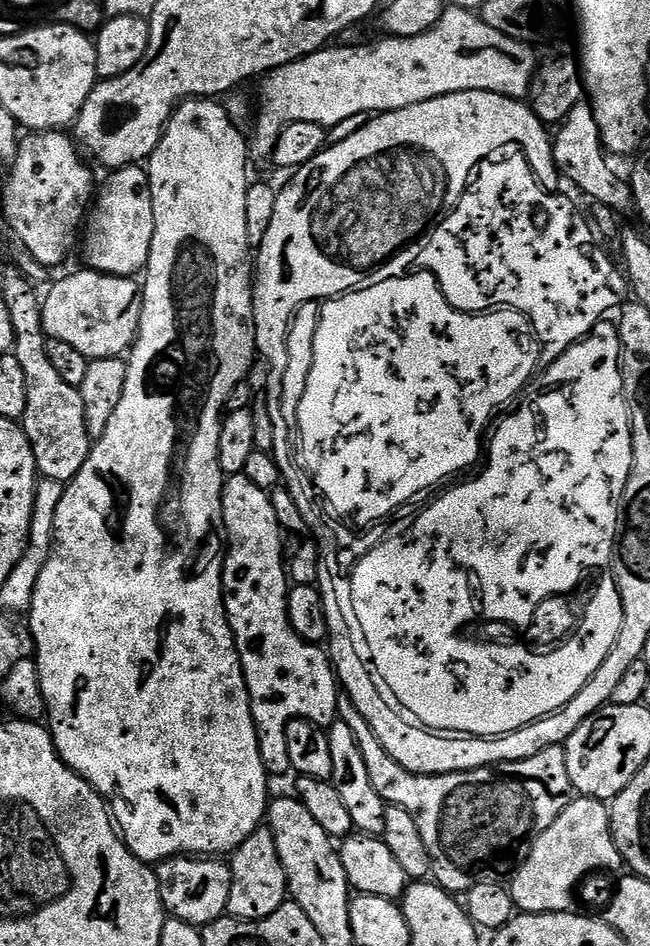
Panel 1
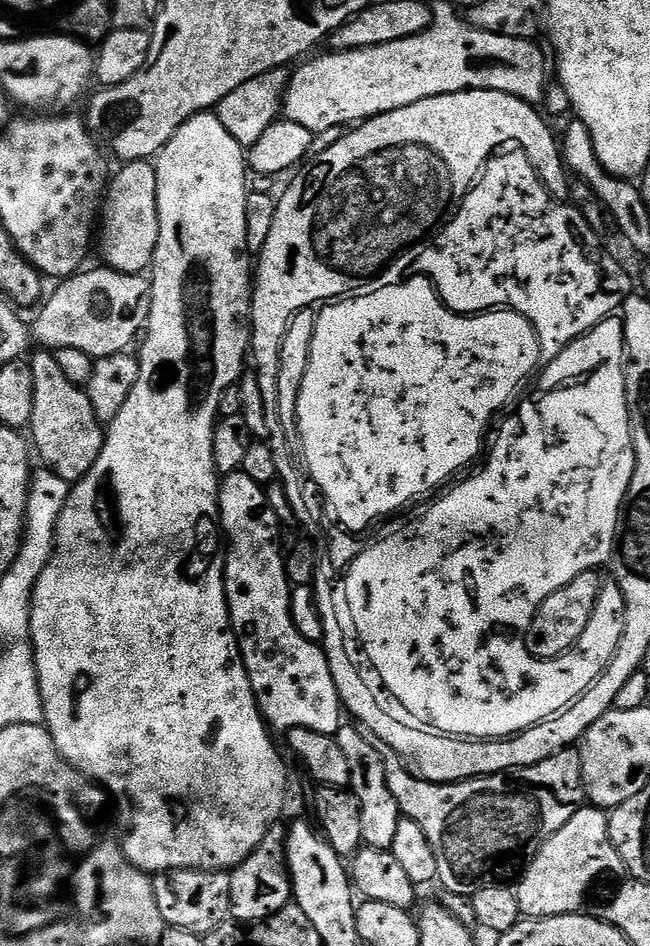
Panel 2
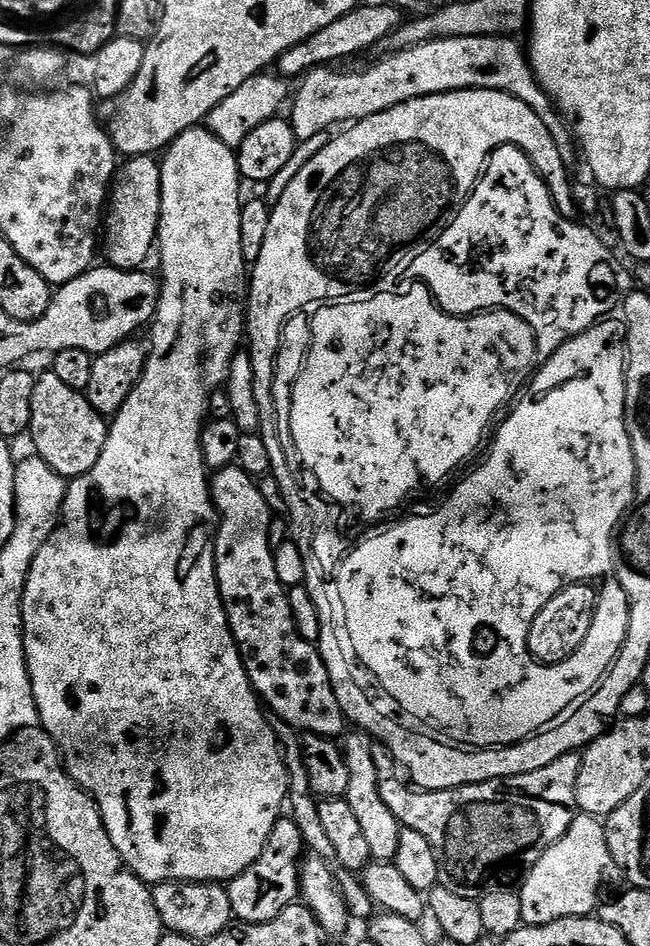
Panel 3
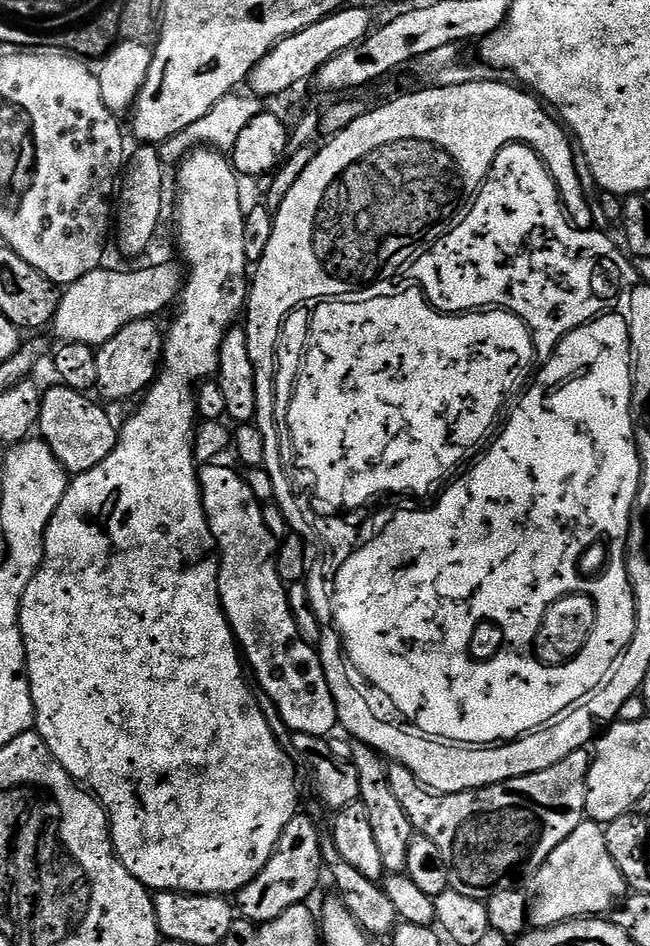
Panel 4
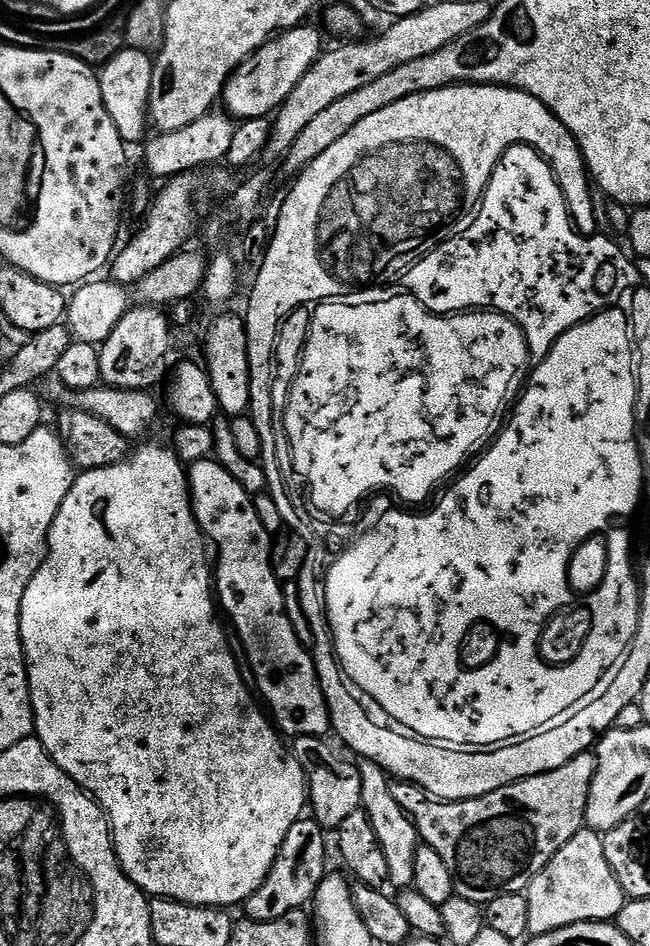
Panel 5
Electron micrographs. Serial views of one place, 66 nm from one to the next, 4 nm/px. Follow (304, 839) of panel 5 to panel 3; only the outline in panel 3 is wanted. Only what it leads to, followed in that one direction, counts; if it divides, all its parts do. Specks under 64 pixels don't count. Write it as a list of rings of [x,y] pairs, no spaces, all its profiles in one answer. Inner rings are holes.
[[[282,818],[274,826],[258,862],[238,874],[238,878],[227,881],[233,917],[246,924],[261,924],[278,918],[286,906],[297,903],[301,895],[300,874],[305,856],[306,845],[299,826],[292,818]]]

